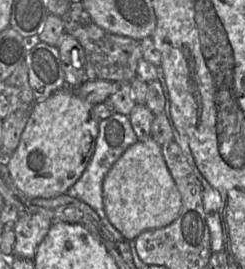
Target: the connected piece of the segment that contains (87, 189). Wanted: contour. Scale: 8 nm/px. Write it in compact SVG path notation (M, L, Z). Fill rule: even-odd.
M113 112L108 118L99 122L99 133L96 140L94 153L81 177L67 190L66 194L88 204L99 216L105 228L115 240L124 241L123 235L111 224L105 213L103 204L103 181L113 164L120 158L124 151L137 141L137 136L132 128L127 115Z

